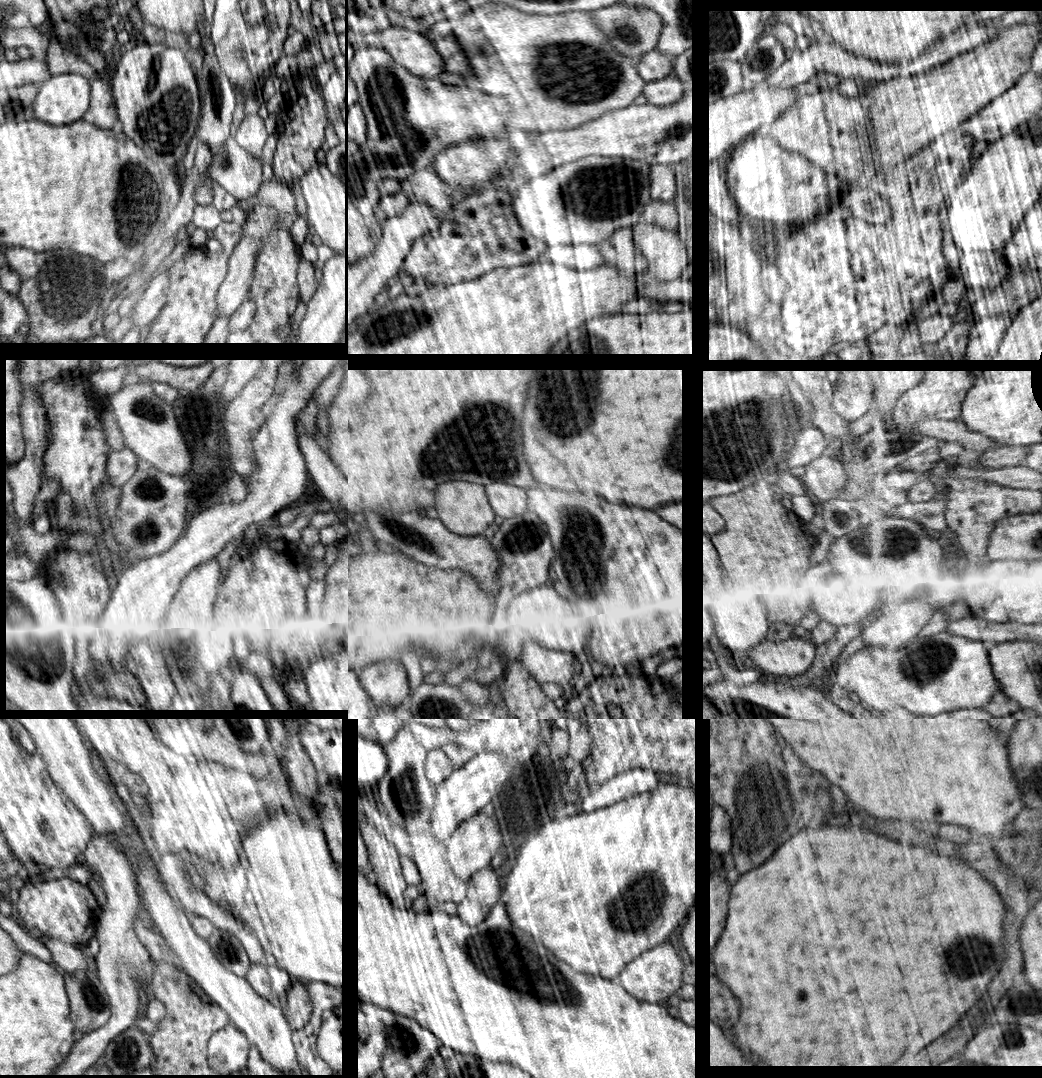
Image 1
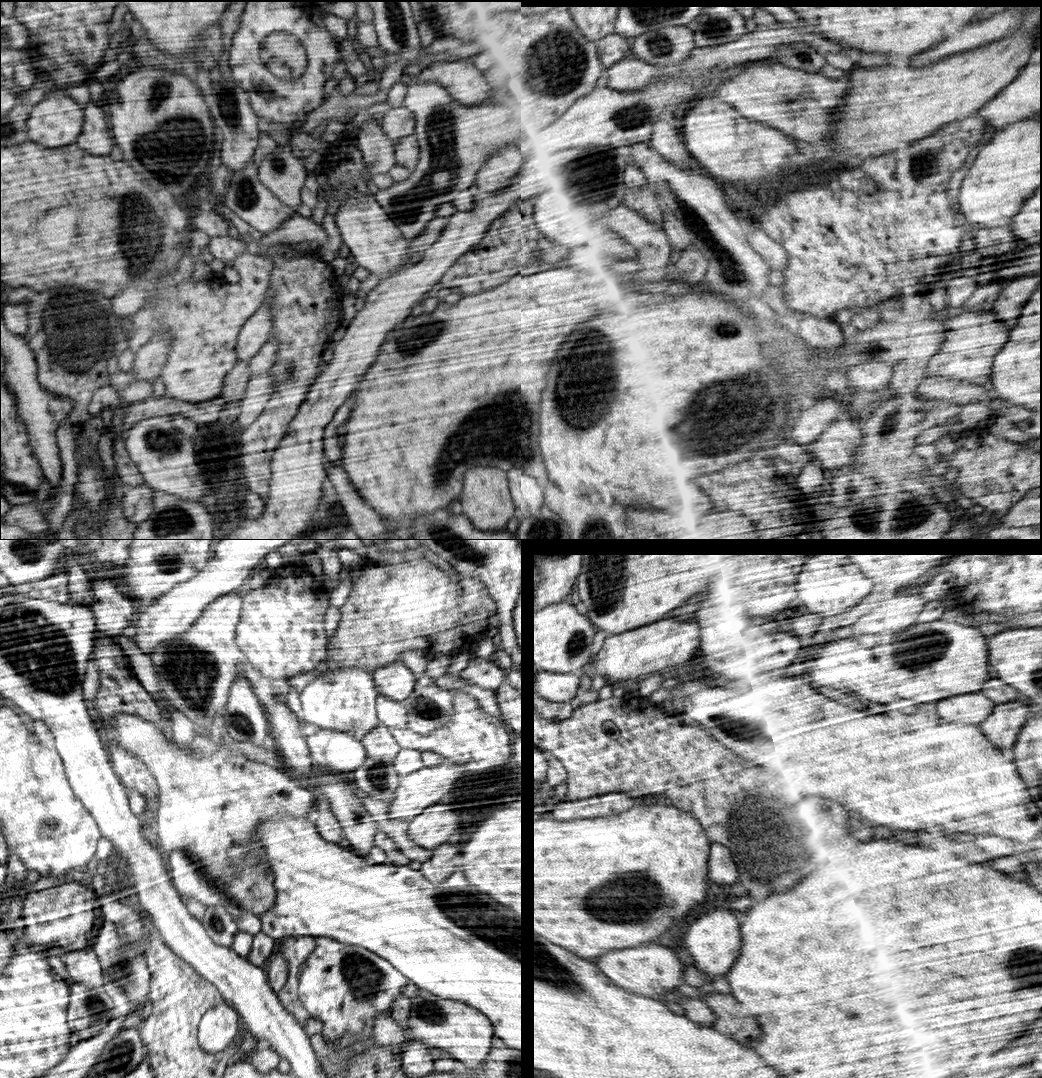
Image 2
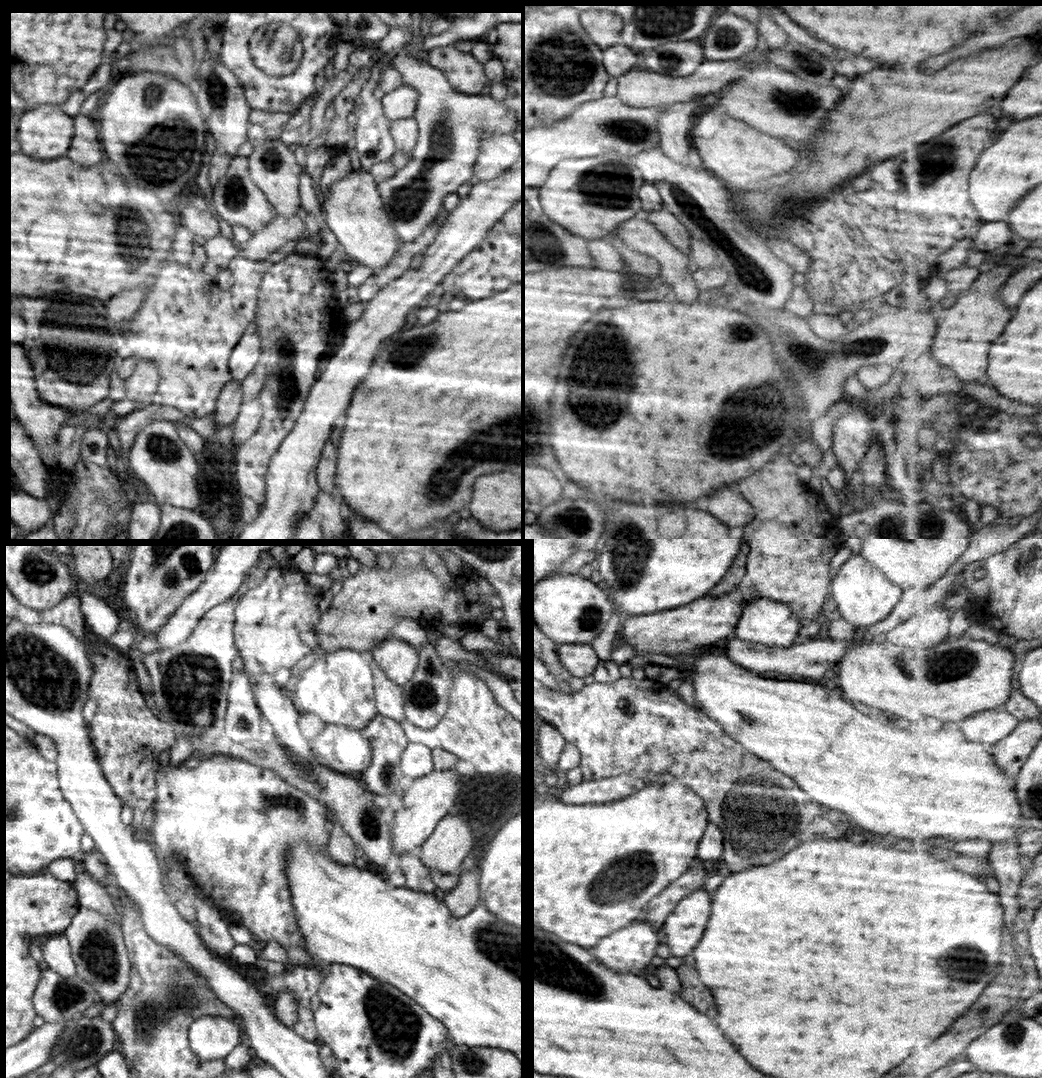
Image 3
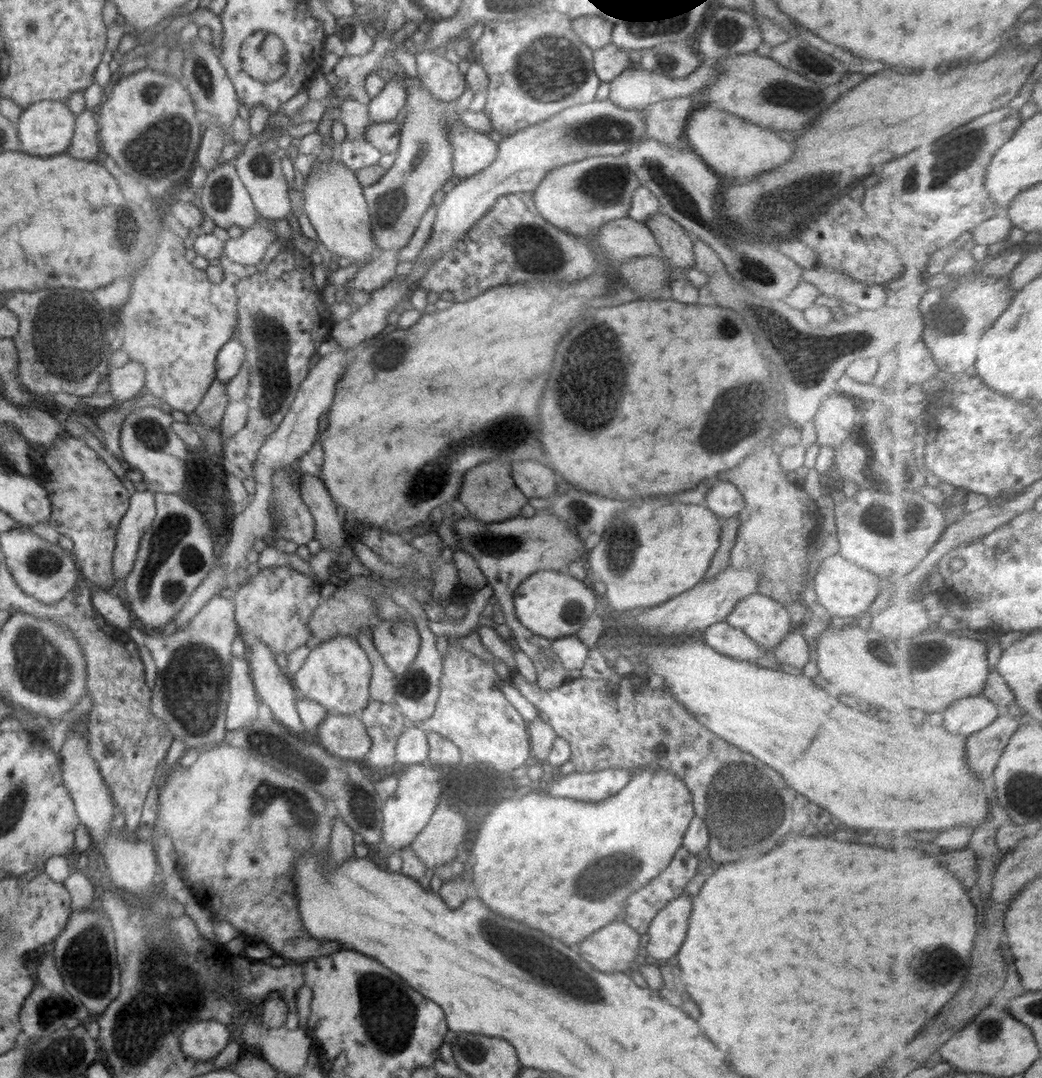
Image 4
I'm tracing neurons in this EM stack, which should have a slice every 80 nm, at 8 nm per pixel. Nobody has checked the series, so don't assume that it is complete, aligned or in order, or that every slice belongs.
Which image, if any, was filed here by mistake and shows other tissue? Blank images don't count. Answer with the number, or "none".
none

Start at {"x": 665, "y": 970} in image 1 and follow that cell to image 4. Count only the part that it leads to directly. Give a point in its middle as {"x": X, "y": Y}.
{"x": 614, "y": 949}

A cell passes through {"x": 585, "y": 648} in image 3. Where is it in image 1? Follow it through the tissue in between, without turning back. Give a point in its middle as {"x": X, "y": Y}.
{"x": 544, "y": 665}

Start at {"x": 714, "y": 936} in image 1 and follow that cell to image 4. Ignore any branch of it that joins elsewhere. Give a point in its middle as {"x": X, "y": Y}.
{"x": 668, "y": 931}

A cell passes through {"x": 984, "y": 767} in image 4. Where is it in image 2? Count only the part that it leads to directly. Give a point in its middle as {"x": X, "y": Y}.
{"x": 1002, "y": 731}

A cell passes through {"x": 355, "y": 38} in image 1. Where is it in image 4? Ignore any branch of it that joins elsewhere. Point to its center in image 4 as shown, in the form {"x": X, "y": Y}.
{"x": 442, "y": 78}

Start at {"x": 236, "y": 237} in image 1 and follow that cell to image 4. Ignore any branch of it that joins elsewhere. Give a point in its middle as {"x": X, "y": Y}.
{"x": 174, "y": 325}

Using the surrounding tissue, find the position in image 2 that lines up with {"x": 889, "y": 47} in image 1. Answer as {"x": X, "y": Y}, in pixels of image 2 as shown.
{"x": 884, "y": 35}

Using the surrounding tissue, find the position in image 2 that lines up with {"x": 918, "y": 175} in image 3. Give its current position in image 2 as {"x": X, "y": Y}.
{"x": 910, "y": 175}

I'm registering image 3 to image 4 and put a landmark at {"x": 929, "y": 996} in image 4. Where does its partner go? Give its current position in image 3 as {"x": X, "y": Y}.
{"x": 950, "y": 994}

